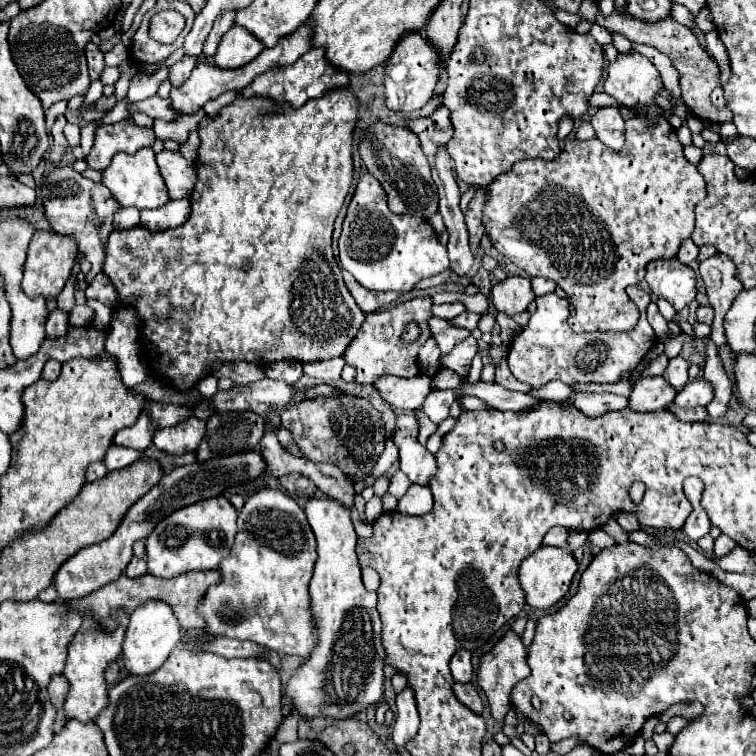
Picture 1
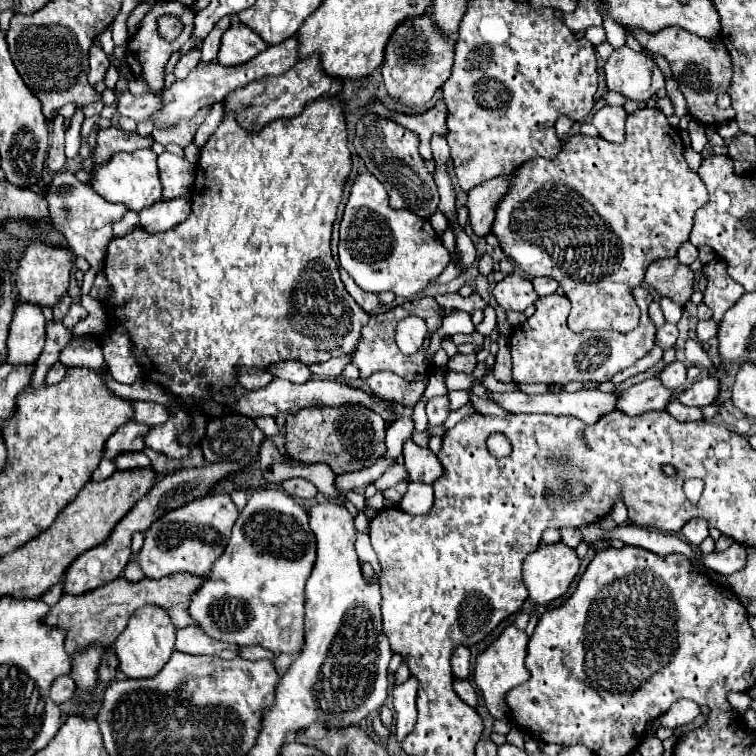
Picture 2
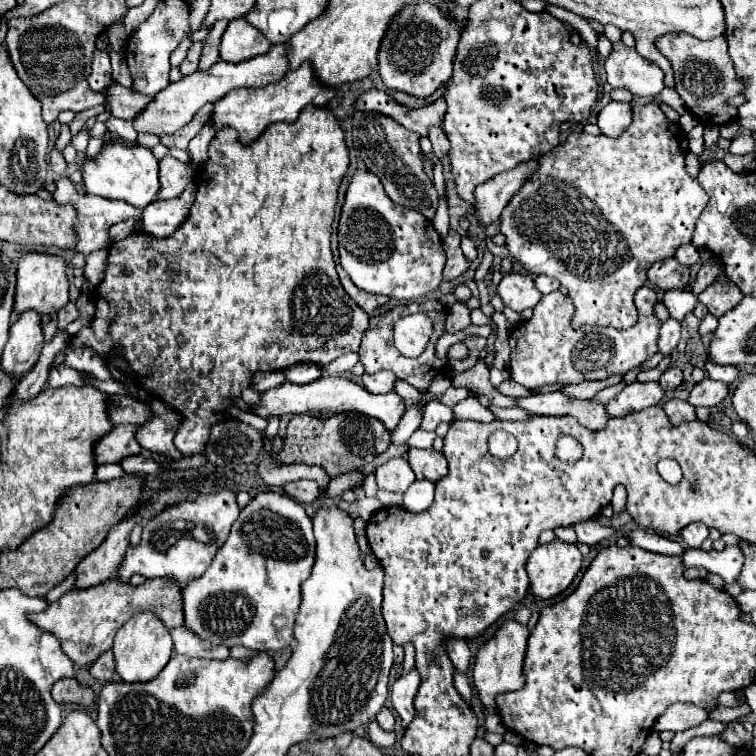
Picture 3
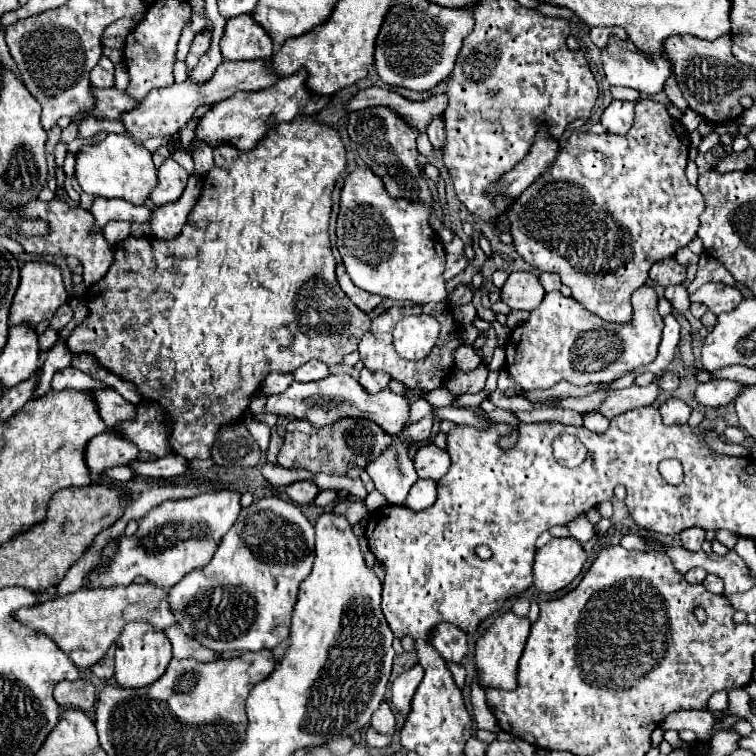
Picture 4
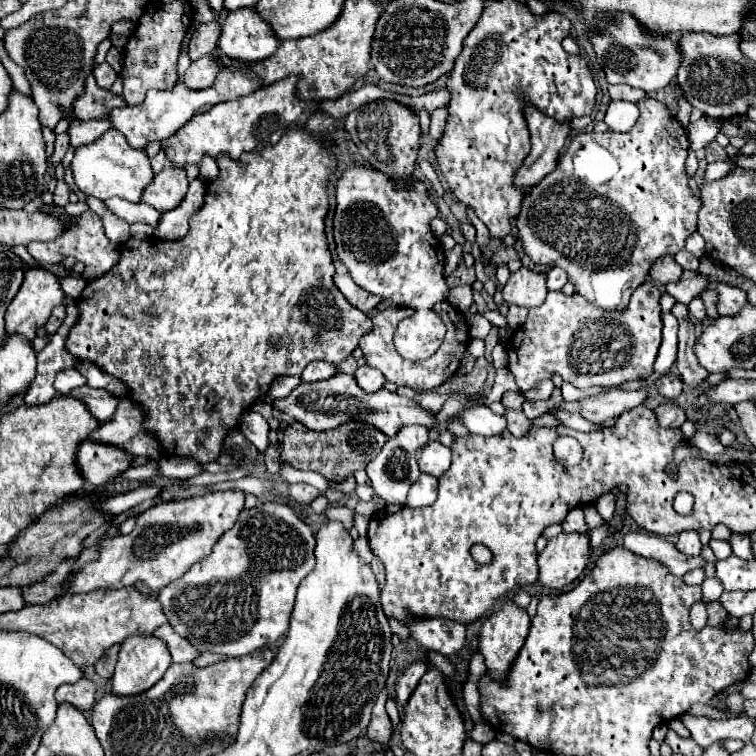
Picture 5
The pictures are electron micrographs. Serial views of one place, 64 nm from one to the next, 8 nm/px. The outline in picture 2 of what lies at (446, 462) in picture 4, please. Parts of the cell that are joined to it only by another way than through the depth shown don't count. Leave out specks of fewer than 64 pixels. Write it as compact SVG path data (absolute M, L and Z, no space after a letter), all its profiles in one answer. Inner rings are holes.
M412 440L404 444L404 466L408 468L410 480L432 484L438 480L444 470L438 456L430 448L420 448Z

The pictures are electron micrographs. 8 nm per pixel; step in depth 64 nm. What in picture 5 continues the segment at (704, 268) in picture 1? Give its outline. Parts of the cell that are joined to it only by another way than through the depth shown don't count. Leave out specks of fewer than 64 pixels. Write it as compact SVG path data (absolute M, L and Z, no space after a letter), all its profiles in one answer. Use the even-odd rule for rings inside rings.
M712 282L710 288L714 288L720 294L720 298L718 298L718 314L720 316L736 316L748 304L748 296L740 288L728 286L724 282Z

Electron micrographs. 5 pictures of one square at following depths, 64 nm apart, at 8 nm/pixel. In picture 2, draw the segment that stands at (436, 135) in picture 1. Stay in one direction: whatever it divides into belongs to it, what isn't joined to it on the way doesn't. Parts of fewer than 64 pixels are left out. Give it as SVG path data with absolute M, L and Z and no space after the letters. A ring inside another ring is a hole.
M372 98L368 102L370 112L378 114L378 116L386 116L390 120L396 120L400 126L412 130L414 134L420 136L420 156L426 162L432 162L432 150L430 150L430 138L432 134L446 134L446 104L444 100L438 100L434 108L422 112L422 114L402 114L402 112L394 112L390 108L384 106L384 102L380 98Z

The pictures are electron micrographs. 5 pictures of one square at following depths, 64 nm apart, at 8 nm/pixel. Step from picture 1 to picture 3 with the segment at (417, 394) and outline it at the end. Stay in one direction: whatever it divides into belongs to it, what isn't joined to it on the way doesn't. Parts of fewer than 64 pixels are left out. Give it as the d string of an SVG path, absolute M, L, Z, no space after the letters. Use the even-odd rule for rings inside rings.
M382 370L376 374L362 374L362 384L372 394L384 394L394 390L394 382L396 382L396 376L392 376L392 372L388 370Z

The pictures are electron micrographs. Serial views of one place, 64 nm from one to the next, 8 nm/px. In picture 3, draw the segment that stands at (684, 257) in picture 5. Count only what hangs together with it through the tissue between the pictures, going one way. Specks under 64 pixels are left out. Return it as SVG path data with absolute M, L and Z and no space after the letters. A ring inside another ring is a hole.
M686 244L686 246L680 246L680 248L678 248L676 258L678 258L680 264L684 264L684 266L692 266L692 264L698 262L700 256L698 256L698 250L696 250L692 244Z

